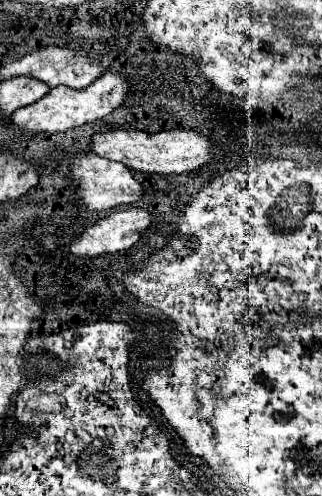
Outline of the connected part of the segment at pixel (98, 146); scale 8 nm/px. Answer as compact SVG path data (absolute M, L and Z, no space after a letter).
M108 130L94 134L90 146L94 154L116 160L138 174L182 174L214 160L212 142L194 130L168 130L158 134L140 130Z

